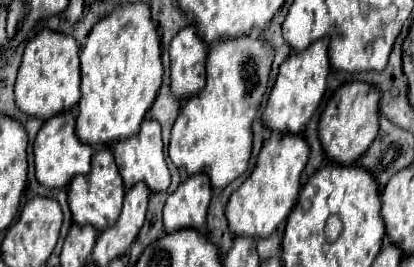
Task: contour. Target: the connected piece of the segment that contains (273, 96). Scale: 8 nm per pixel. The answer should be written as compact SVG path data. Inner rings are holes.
M328 38L316 40L308 50L294 52L288 56L288 60L282 62L280 74L272 86L272 92L268 96L266 108L262 112L262 122L266 128L284 132L284 134L300 134L306 126L306 122L316 112L324 90L326 90L326 76L330 72L328 66Z

